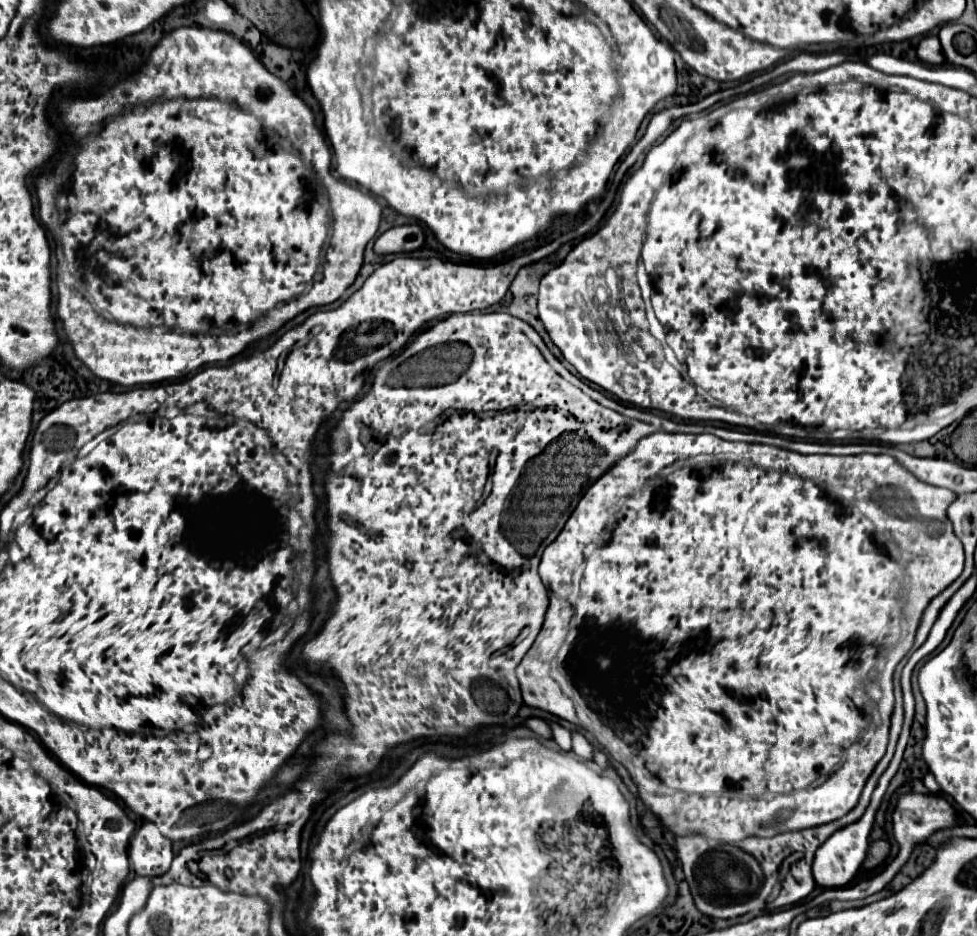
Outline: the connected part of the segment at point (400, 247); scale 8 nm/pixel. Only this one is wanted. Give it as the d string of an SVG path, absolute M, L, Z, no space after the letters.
M419 224L395 226L375 240L375 252L377 254L411 252L411 250L421 248L423 242L425 242L425 232Z

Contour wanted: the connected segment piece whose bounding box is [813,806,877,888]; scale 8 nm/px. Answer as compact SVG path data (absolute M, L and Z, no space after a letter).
M871 806L865 816L857 822L851 824L839 832L835 832L815 854L815 862L813 862L813 876L815 882L823 888L843 888L851 882L855 882L855 878L859 878L861 870L863 870L863 862L867 860L869 854L869 836L873 832L873 824L875 824L875 806Z

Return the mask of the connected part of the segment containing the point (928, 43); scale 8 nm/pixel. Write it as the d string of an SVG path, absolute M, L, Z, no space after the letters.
M927 36L919 42L917 46L917 56L919 60L927 62L927 64L943 64L945 62L945 56L943 56L943 50L941 50L941 42L937 36Z

